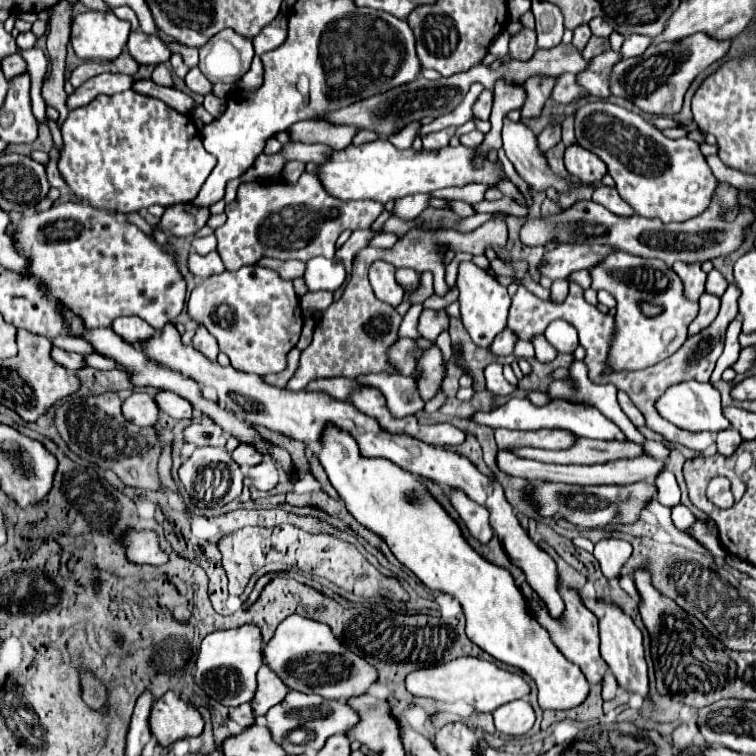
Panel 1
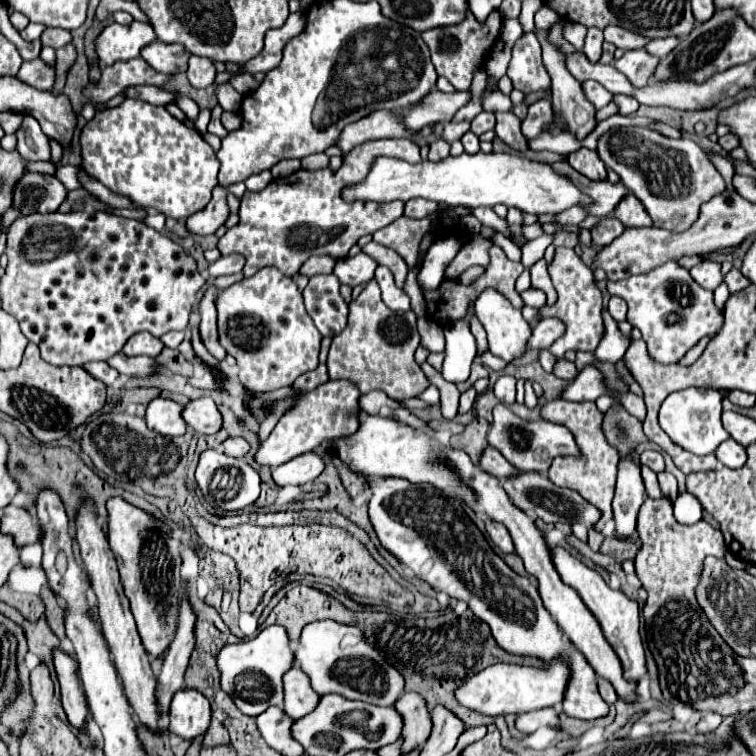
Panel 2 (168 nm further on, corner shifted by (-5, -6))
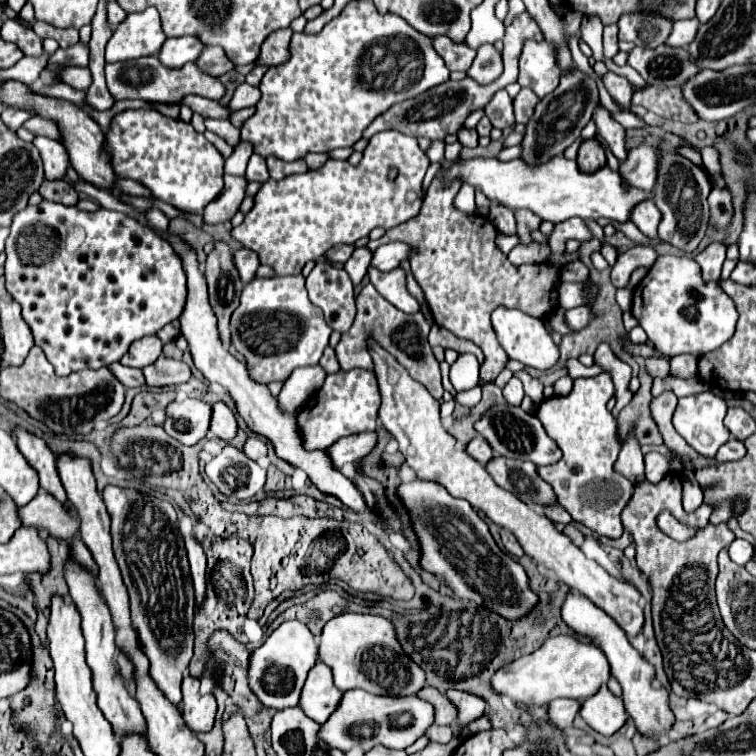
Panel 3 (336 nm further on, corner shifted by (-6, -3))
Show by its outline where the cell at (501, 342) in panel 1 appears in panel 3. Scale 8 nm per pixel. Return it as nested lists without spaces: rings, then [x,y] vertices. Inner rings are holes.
[[[588,306],[566,310],[566,324],[572,330],[582,330],[582,328],[586,328],[594,320],[594,316],[596,316],[594,308],[588,308]]]

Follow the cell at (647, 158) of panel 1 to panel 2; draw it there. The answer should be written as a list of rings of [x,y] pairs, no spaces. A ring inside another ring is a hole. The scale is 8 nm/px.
[[[611,127],[599,137],[597,153],[605,167],[613,169],[629,193],[645,205],[653,225],[673,233],[689,229],[699,217],[699,207],[725,191],[723,177],[691,139],[669,139],[647,127]]]

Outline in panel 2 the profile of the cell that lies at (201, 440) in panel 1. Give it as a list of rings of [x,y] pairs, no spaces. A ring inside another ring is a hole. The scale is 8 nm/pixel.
[[[229,437],[229,439],[225,439],[221,443],[221,451],[225,455],[229,455],[229,457],[241,457],[241,455],[245,455],[249,451],[249,445],[247,445],[247,441],[243,437]]]

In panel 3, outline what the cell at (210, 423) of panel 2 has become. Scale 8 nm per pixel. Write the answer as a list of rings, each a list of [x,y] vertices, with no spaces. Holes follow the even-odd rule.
[[[216,402],[212,412],[212,422],[210,422],[210,434],[222,438],[222,440],[234,440],[238,434],[238,422],[236,414],[222,402]]]

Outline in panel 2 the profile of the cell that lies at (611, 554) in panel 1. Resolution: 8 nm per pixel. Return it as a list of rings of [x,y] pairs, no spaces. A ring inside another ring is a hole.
[[[631,459],[619,461],[617,489],[613,499],[615,535],[619,539],[627,539],[635,533],[635,519],[643,501],[645,501],[645,487],[639,467],[633,465]]]

